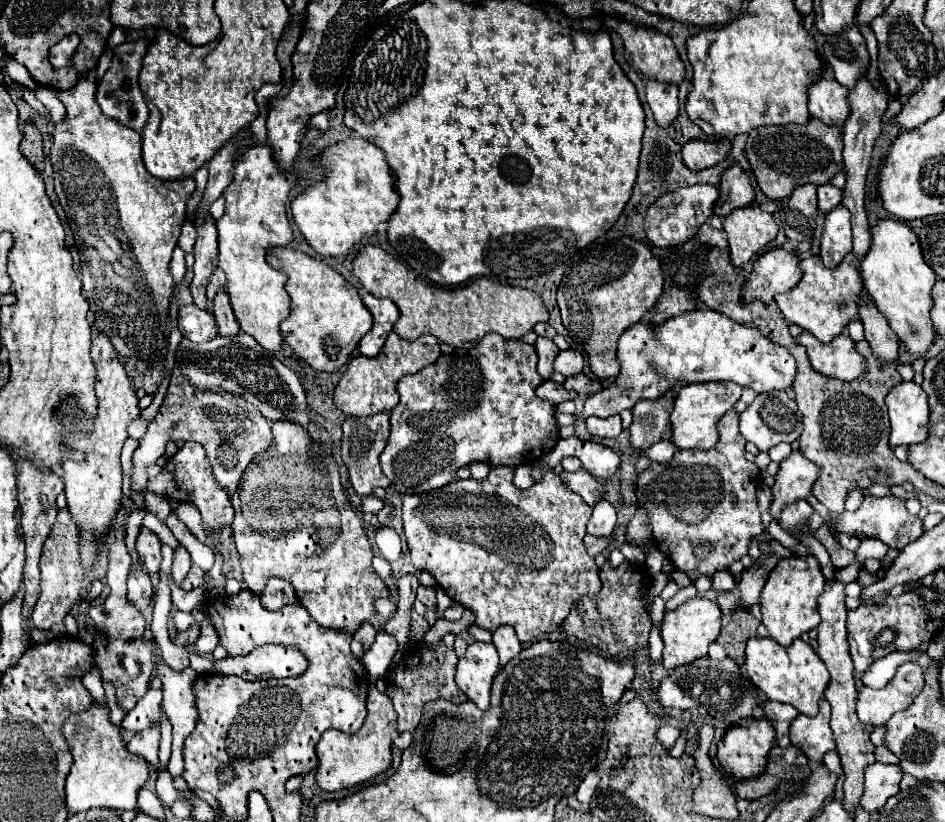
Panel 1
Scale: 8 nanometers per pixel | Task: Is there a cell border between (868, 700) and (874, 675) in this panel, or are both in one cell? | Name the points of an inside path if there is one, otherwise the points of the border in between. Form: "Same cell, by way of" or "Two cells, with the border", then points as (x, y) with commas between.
Two cells, with the border (864, 686), (875, 688), (876, 690), (885, 688), (895, 677), (901, 664), (904, 664), (906, 661), (917, 663), (927, 670)

